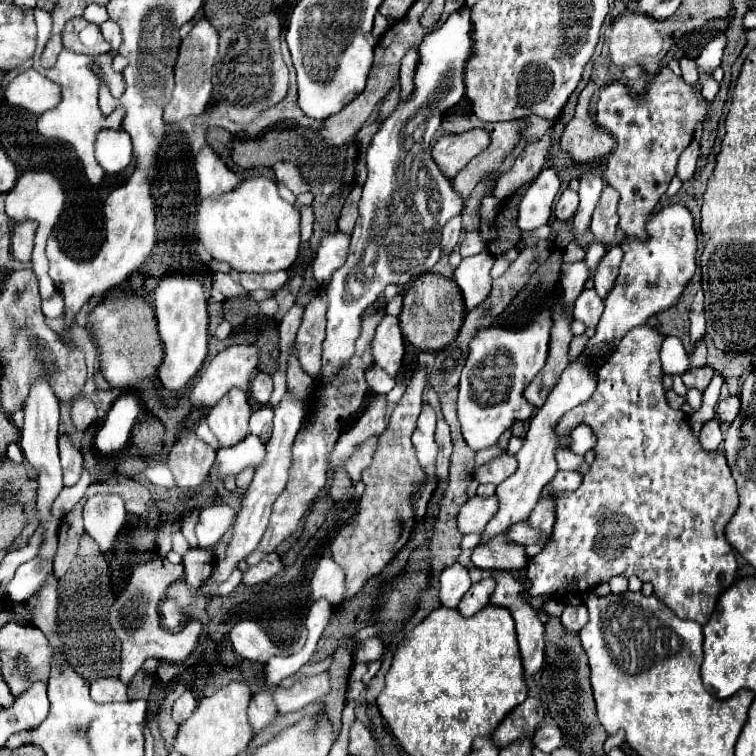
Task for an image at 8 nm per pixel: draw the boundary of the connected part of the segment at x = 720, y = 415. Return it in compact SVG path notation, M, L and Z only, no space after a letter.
M736 395L720 399L720 403L716 407L716 419L724 421L724 423L732 423L738 415L738 409L740 409L740 399Z

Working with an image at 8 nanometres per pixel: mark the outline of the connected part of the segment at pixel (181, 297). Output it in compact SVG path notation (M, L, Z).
M162 277L156 287L156 321L164 343L166 357L160 365L158 377L168 389L182 389L202 367L208 353L208 313L206 291L202 283L192 277Z

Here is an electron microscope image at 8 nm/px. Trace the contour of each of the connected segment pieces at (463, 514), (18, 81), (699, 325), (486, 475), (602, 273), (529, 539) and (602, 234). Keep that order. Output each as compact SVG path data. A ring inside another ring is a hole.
M472 497L468 499L458 513L458 529L462 535L466 533L482 533L486 523L494 517L498 509L496 497Z
M34 69L18 73L6 87L4 97L10 105L42 115L60 101L60 87Z
M690 311L690 339L696 343L704 335L704 313L702 311Z
M500 455L500 457L492 459L490 463L484 463L484 465L476 467L472 477L478 483L494 483L494 485L498 485L504 479L508 479L514 471L516 471L514 455Z
M616 244L601 259L593 277L594 289L600 297L606 297L608 291L612 289L612 285L618 277L623 256L622 248Z
M524 523L524 525L514 525L512 529L508 529L508 531L506 531L506 539L508 539L510 543L522 545L522 547L534 545L534 543L546 543L546 541L548 541L548 539L540 537L534 529L530 529L528 523Z
M604 187L590 225L594 239L604 243L604 247L610 247L616 241L616 233L618 233L616 205L618 205L618 193L612 187Z

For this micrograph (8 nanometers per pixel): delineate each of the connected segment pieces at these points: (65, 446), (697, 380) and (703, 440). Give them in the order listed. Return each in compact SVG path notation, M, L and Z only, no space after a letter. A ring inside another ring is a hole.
M66 435L60 437L60 459L62 459L62 471L64 471L64 485L72 487L76 485L83 470L83 456L68 439Z
M706 365L706 367L700 367L700 369L690 369L690 371L686 371L686 373L682 375L682 379L684 379L684 385L686 385L686 387L696 387L696 389L704 391L704 389L708 387L712 375L714 375L714 369L712 369L710 365Z
M716 419L704 423L704 427L700 429L700 445L706 449L706 451L716 451L722 443L722 431L720 431L720 423Z

